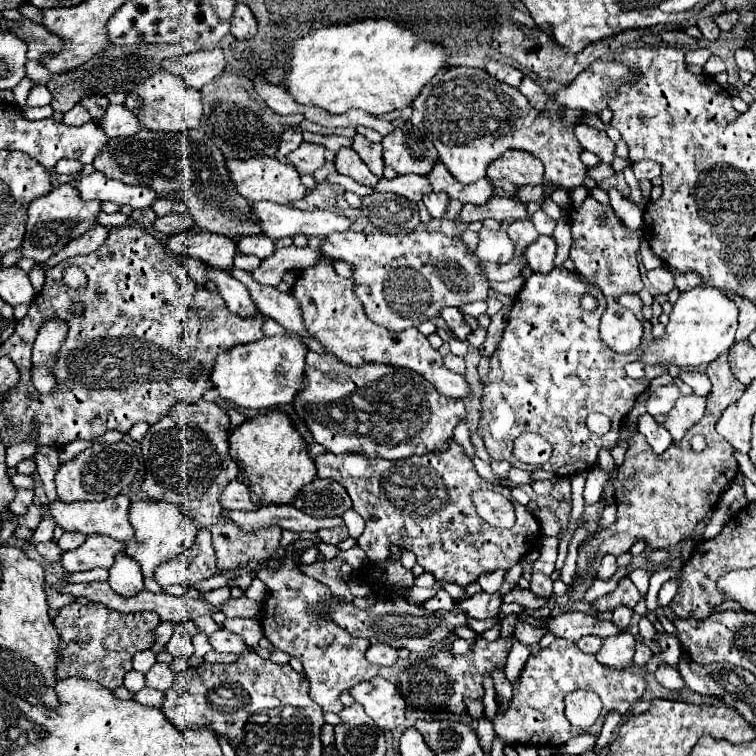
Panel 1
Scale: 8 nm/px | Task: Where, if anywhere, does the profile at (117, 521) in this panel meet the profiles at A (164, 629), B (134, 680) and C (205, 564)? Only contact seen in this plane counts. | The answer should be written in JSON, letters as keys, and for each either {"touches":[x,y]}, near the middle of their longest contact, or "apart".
{"A":"apart","B":"apart","C":"apart"}

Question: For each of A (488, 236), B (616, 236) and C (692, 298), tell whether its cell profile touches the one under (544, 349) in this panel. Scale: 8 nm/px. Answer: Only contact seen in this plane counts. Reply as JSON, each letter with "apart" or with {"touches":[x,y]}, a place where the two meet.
{"A":"apart","B":{"touches":[603,293]},"C":{"touches":[646,347]}}

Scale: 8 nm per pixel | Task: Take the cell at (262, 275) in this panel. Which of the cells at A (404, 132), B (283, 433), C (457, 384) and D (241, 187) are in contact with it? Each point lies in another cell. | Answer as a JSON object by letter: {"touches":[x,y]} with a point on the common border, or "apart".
{"A":"apart","B":"apart","C":{"touches":[309,268]},"D":"apart"}

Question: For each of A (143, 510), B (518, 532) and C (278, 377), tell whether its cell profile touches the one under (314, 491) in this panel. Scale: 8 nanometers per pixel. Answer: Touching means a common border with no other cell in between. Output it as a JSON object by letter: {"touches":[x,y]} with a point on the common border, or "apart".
{"A":"apart","B":{"touches":[343,487]},"C":"apart"}

